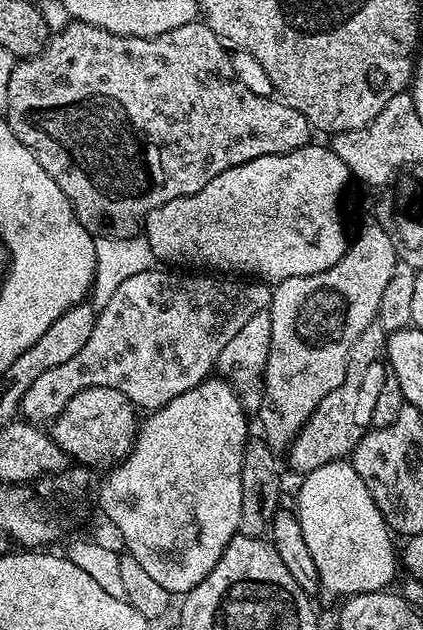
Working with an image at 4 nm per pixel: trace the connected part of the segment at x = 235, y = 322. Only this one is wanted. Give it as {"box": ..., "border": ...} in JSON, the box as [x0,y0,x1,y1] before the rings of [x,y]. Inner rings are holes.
{"box":[19,268,273,424],"border":[[[154,268],[147,272],[139,272],[139,276],[131,276],[125,283],[119,284],[115,296],[111,296],[111,300],[107,300],[107,308],[97,310],[95,328],[91,331],[87,344],[83,344],[83,348],[79,348],[79,352],[75,352],[75,356],[71,356],[71,360],[66,360],[64,364],[58,364],[56,368],[43,372],[43,376],[38,376],[35,384],[31,384],[31,388],[27,388],[27,392],[23,392],[23,400],[21,401],[21,409],[19,411],[20,417],[24,421],[34,424],[52,423],[53,419],[59,416],[59,412],[63,412],[63,408],[67,408],[67,400],[71,400],[71,396],[96,386],[99,388],[115,388],[115,392],[123,392],[123,396],[130,398],[134,406],[145,412],[157,410],[163,404],[175,400],[175,396],[183,396],[183,392],[195,388],[200,382],[204,382],[206,378],[214,373],[219,360],[219,352],[223,352],[223,348],[227,348],[229,341],[239,333],[239,328],[243,328],[243,324],[247,324],[247,320],[251,320],[251,316],[268,310],[269,303],[273,300],[273,291],[264,281],[237,280],[241,282],[232,282],[229,278],[232,277],[210,276],[205,272],[174,272],[169,268]]]}

